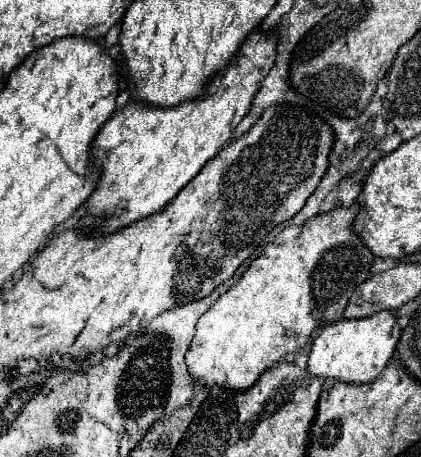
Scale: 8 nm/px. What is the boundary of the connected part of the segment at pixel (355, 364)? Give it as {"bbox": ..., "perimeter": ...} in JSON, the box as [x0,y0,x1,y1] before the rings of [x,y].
{"bbox":[308,310,400,384],"perimeter":[[[382,310],[368,318],[356,320],[338,320],[322,328],[320,336],[314,340],[308,360],[308,372],[322,378],[334,378],[338,382],[350,384],[368,384],[380,376],[388,360],[392,358],[396,344],[400,340],[400,324],[390,310]]]}

